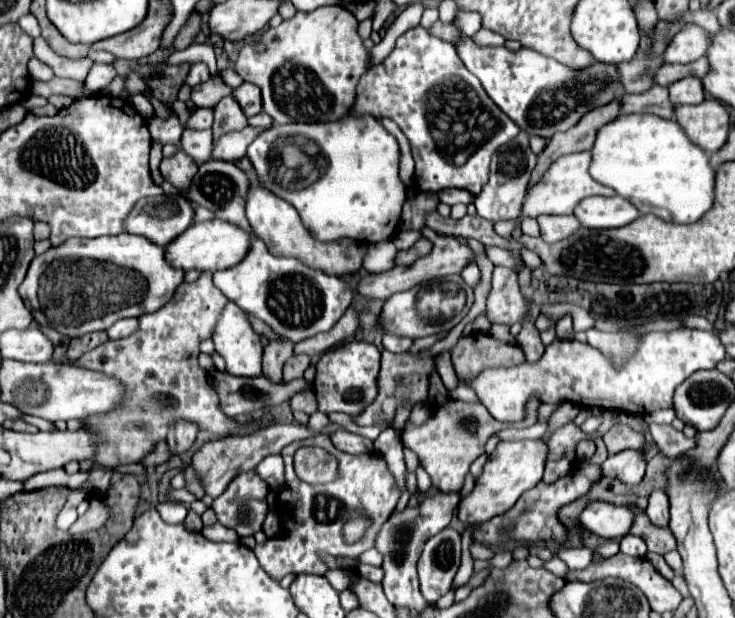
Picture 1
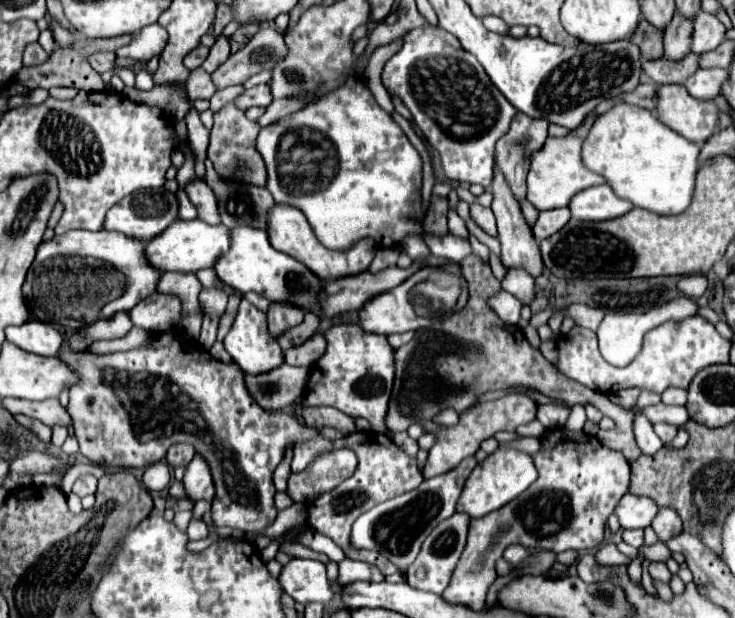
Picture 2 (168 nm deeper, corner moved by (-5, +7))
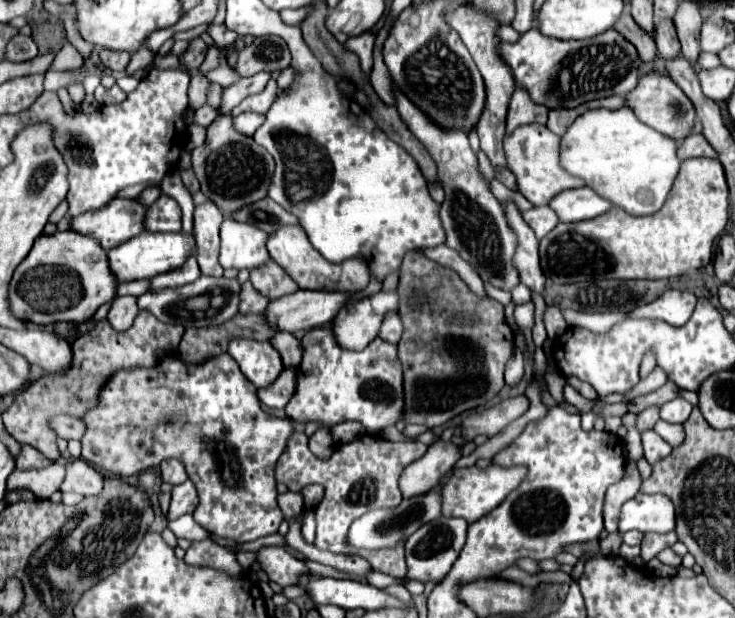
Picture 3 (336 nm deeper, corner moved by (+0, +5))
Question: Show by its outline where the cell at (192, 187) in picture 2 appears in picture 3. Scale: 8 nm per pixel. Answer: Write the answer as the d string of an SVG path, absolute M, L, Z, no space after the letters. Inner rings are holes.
M213 202L195 206L195 240L197 240L197 262L203 274L221 276L223 266L219 264L219 226L223 214Z

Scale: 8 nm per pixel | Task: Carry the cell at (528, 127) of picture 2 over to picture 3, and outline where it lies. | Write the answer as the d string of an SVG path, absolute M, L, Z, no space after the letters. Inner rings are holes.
M525 88L515 90L509 112L507 112L507 132L513 132L521 124L545 124L547 122L547 110L545 106L531 100L529 92Z

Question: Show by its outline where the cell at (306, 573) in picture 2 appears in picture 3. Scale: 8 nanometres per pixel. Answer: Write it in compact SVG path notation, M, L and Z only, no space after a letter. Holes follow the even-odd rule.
M263 546L255 552L257 564L267 572L269 580L277 582L279 586L293 586L299 576L307 574L307 566L293 558L285 548L279 546Z

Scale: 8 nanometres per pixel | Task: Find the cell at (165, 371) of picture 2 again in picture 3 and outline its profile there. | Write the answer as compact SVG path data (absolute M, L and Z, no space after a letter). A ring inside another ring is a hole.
M229 354L211 358L205 364L183 364L177 356L165 356L155 368L119 370L101 390L97 408L89 410L83 420L87 432L81 440L81 458L103 472L127 478L151 470L163 460L179 458L199 492L199 506L193 518L207 532L233 542L251 542L279 530L283 514L277 506L273 470L293 428L289 420L261 410L257 388L243 376Z

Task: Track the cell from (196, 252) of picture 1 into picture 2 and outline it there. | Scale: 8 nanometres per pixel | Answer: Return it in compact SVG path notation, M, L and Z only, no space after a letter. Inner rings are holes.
M176 220L162 236L156 236L146 246L146 256L158 270L174 272L198 272L202 268L212 268L218 258L230 250L230 228L224 224L206 224L204 220Z

